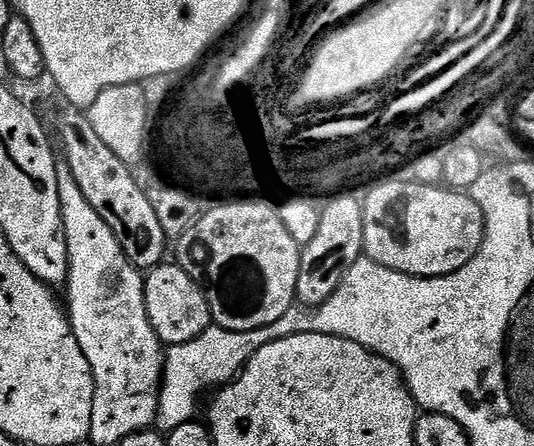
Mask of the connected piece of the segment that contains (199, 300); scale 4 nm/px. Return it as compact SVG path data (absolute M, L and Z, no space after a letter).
M161 262L147 273L144 297L150 326L154 326L161 345L171 346L190 342L212 324L212 311L204 296L204 289L193 276L186 274L186 270L182 270L175 262Z

